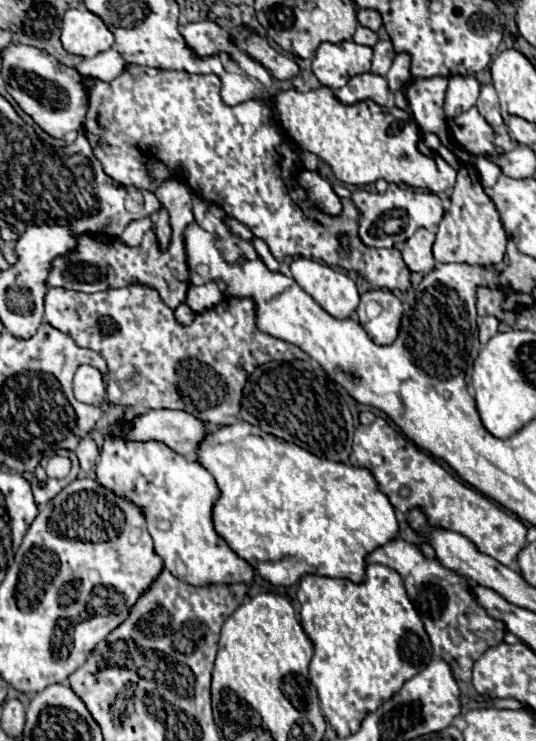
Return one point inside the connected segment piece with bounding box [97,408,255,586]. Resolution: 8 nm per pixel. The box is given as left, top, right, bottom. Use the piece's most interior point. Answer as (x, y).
(176, 495)

